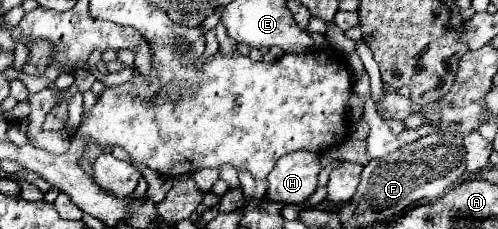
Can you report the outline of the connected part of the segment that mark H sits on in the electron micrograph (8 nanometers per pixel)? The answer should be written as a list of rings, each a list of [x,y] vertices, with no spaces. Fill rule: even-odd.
[[[316,152],[284,154],[268,174],[270,188],[266,198],[280,204],[304,204],[318,188],[320,170],[320,154]]]

